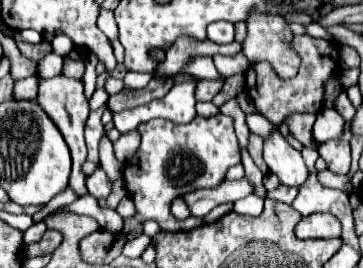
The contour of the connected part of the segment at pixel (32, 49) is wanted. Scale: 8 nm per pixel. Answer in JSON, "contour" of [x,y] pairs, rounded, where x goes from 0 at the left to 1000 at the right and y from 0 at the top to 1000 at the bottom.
{"contour":[[[50,153],[50,183],[55,183],[55,198],[61,198],[66,213],[77,213],[77,220],[88,220],[88,228],[105,235],[127,198],[143,190],[143,168],[138,168],[132,153],[116,153],[116,160],[99,160],[99,168]]]}

